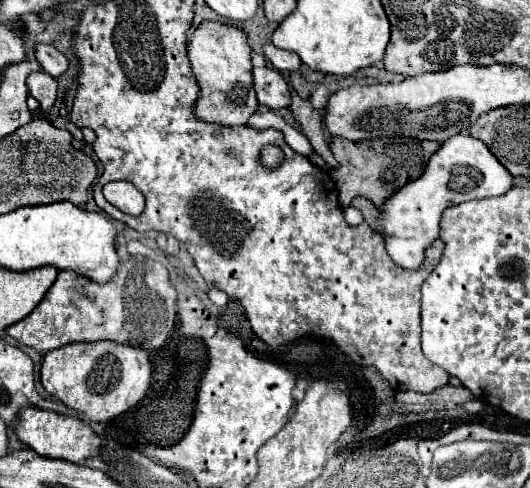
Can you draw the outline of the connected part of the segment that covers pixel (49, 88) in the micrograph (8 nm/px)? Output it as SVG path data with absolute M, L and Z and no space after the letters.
M44 71L30 73L28 93L40 103L40 109L48 111L56 101L56 79Z

